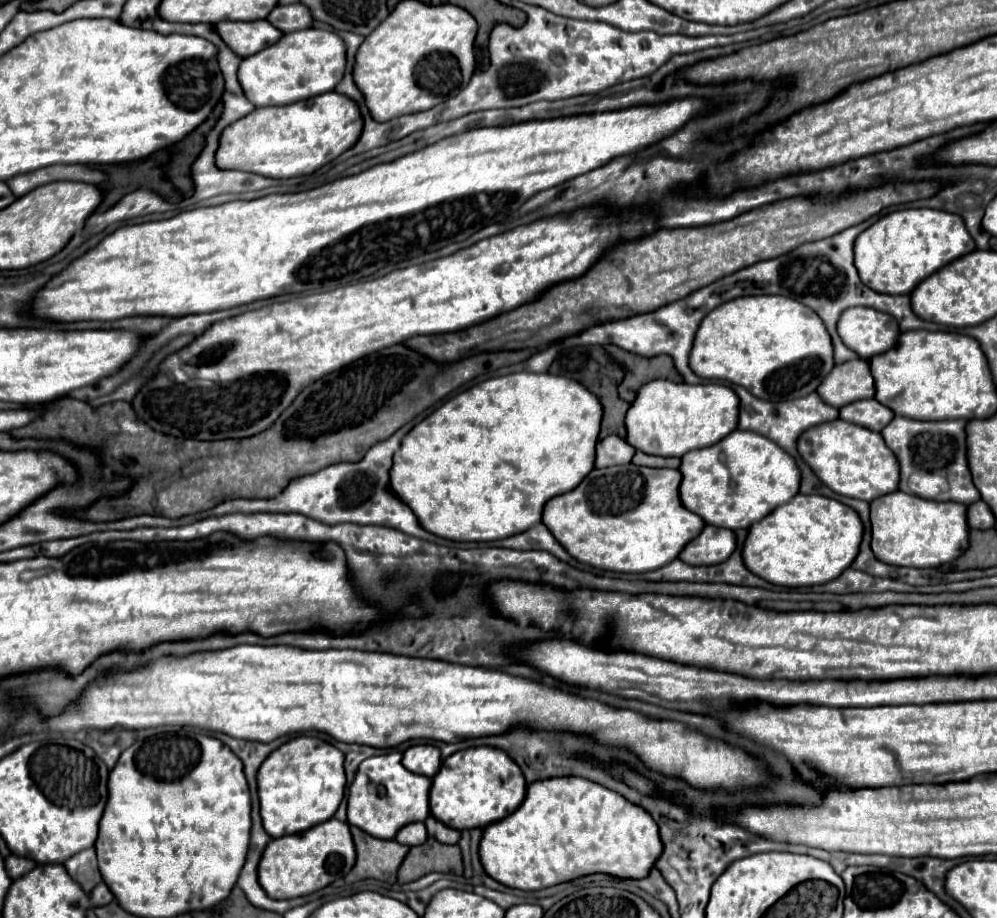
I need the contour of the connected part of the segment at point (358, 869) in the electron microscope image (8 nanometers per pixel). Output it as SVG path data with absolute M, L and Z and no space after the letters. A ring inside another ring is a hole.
M351 827L351 835L357 847L357 863L349 873L349 879L379 879L395 883L397 869L409 853L409 847L397 841L375 839L357 827Z

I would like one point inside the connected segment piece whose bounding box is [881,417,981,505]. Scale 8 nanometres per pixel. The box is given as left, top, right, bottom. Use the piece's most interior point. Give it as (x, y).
(938, 446)

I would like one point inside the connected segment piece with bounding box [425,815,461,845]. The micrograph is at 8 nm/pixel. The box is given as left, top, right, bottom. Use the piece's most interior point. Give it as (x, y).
(441, 832)

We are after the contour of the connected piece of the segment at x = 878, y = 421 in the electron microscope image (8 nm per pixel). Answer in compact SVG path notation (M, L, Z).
M861 399L839 409L839 417L871 431L881 431L893 419L893 411L881 405L877 399Z

